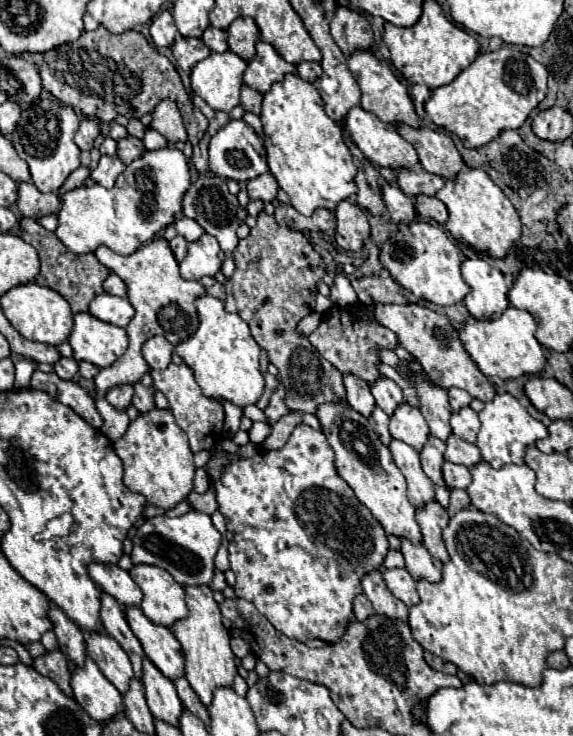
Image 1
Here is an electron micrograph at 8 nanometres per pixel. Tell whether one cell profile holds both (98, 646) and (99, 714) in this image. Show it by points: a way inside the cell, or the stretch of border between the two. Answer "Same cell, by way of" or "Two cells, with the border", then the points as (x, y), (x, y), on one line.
Two cells, with the border (87, 657), (94, 659), (100, 672), (123, 695)

